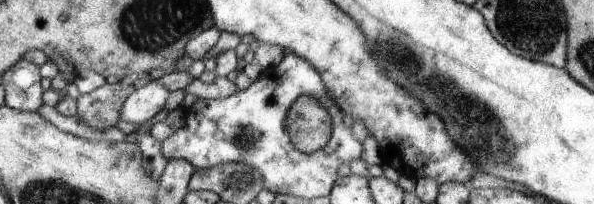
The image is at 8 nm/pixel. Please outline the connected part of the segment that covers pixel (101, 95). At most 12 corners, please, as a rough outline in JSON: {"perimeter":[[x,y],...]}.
{"perimeter":[[165,73],[132,74],[77,99],[75,117],[104,133],[122,103]]}

